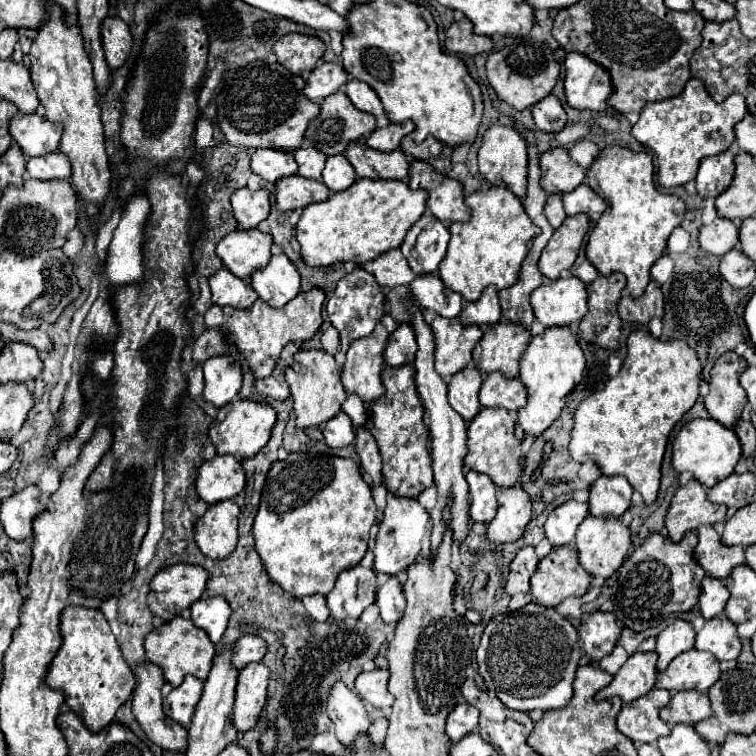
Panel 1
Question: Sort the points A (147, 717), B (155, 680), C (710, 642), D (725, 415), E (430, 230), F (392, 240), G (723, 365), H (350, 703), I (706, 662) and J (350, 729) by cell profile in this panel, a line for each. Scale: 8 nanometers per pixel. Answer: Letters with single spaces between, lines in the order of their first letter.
A B
C
D G
E
F
H J
I

